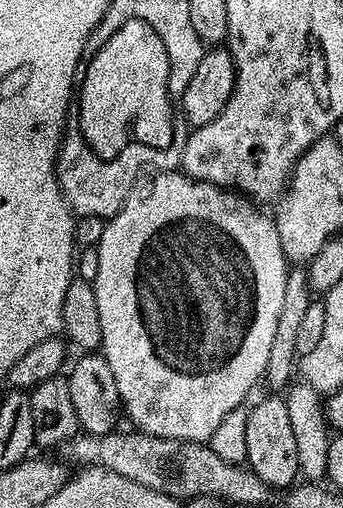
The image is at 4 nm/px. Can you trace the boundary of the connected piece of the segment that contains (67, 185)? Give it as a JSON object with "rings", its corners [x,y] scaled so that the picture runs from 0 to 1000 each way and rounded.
{"rings":[[[219,246],[190,256],[175,278],[175,297],[163,303],[163,354],[187,384],[190,402],[207,407],[224,425],[286,427],[306,435],[359,411],[362,398],[388,382],[394,368],[385,366],[394,364],[397,350],[405,348],[408,337],[426,335],[429,329],[446,329],[446,339],[455,341],[504,335],[478,305],[408,289],[379,289],[362,301],[338,297],[332,305],[268,301],[262,309],[233,270],[222,266]]]}

